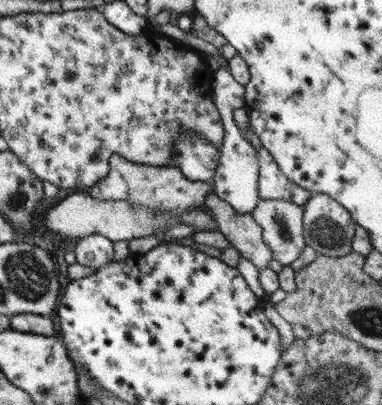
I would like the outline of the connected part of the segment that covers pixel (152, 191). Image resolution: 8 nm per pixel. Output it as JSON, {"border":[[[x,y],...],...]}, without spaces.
{"border":[[[111,154],[108,174],[88,190],[98,200],[125,200],[133,205],[152,207],[160,212],[170,211],[173,215],[193,208],[204,208],[205,198],[213,191],[211,182],[188,180],[178,167],[148,166],[128,162],[119,154]]]}

